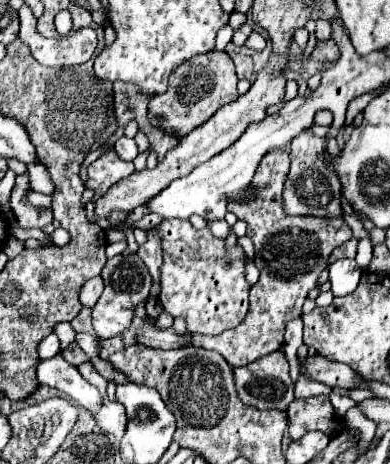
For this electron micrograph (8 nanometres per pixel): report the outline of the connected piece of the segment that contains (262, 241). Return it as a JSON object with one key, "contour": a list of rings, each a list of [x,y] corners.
{"contour":[[[281,148],[267,152],[253,176],[259,196],[245,204],[231,202],[227,206],[229,212],[247,222],[247,236],[255,244],[255,266],[261,270],[259,282],[251,286],[247,318],[237,328],[231,328],[221,336],[191,334],[193,346],[219,352],[233,368],[247,366],[283,346],[285,324],[301,316],[301,306],[307,294],[317,286],[317,276],[327,266],[329,254],[353,238],[353,232],[343,218],[289,216],[283,212],[283,184],[287,180],[289,166],[289,152]]]}

